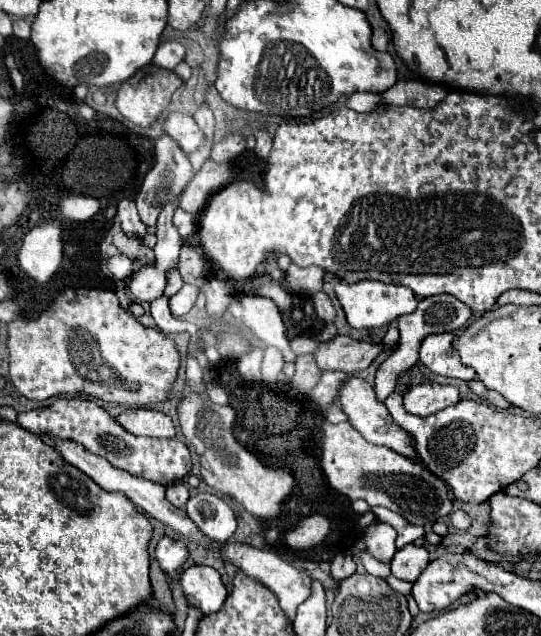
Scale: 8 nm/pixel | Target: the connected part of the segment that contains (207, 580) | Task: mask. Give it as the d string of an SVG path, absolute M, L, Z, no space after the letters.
M203 565L189 567L181 573L179 581L187 601L199 607L203 615L217 613L227 599L227 589L221 581L221 575L213 567L203 567Z

